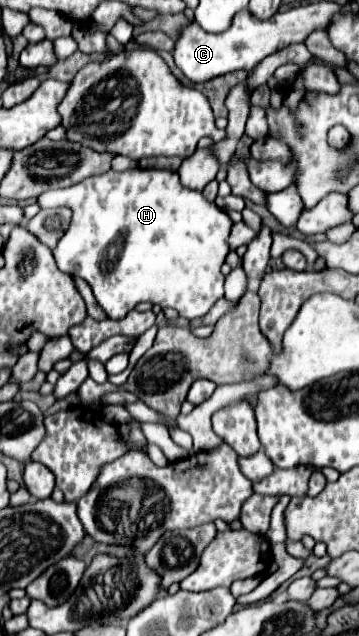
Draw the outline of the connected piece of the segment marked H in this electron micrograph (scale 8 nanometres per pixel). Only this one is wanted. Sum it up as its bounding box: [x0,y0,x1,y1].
[37,168,231,320]

